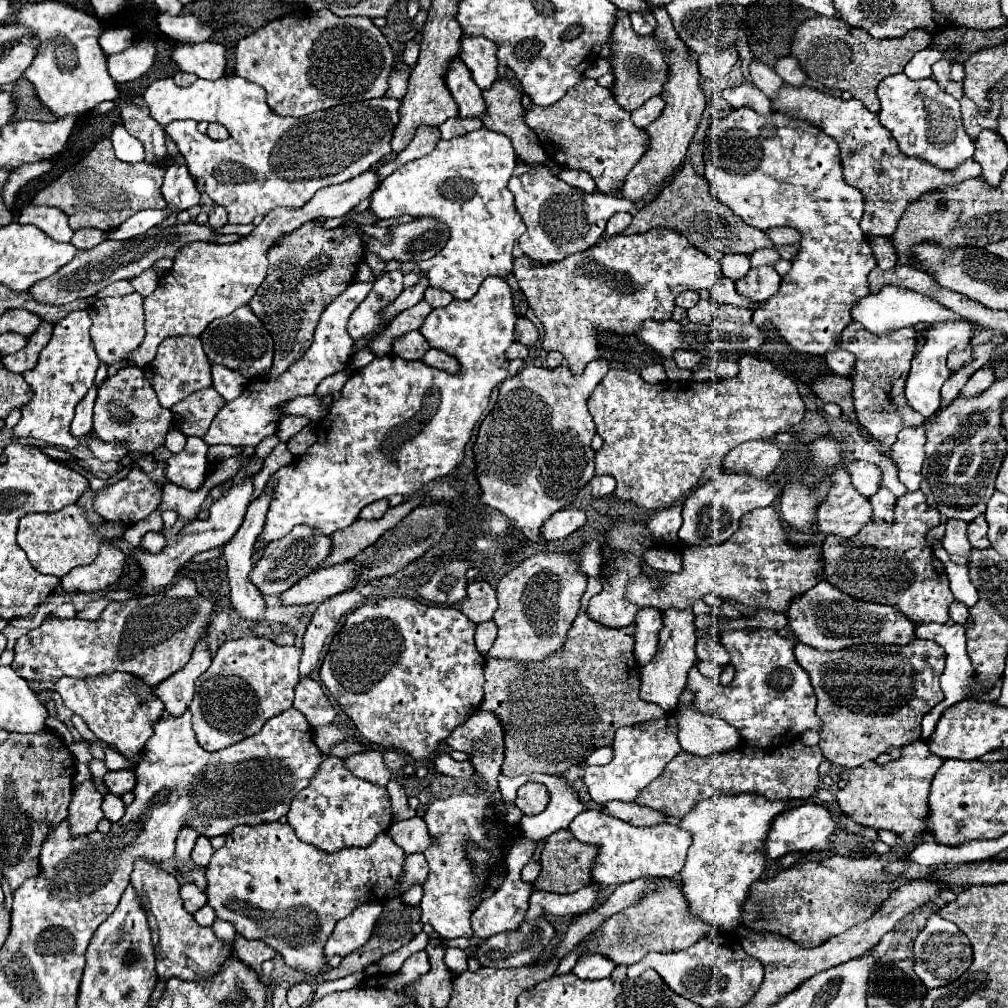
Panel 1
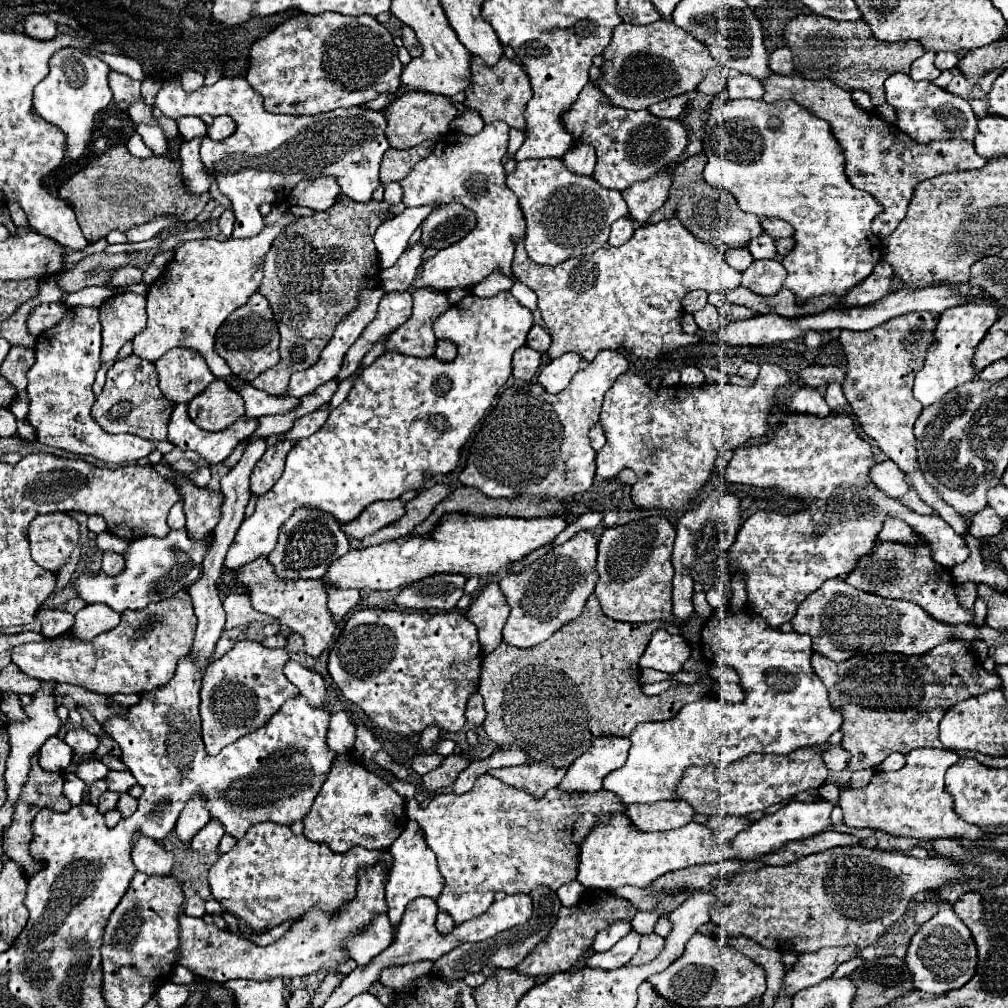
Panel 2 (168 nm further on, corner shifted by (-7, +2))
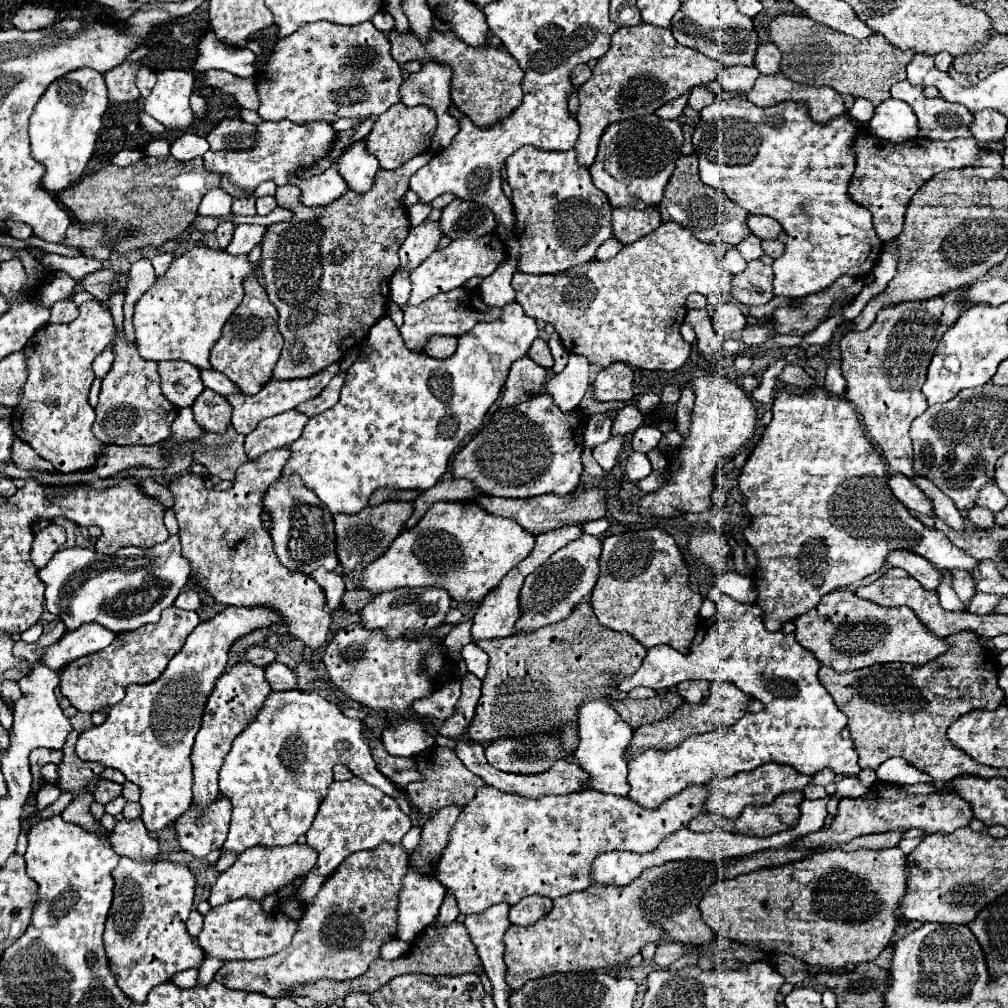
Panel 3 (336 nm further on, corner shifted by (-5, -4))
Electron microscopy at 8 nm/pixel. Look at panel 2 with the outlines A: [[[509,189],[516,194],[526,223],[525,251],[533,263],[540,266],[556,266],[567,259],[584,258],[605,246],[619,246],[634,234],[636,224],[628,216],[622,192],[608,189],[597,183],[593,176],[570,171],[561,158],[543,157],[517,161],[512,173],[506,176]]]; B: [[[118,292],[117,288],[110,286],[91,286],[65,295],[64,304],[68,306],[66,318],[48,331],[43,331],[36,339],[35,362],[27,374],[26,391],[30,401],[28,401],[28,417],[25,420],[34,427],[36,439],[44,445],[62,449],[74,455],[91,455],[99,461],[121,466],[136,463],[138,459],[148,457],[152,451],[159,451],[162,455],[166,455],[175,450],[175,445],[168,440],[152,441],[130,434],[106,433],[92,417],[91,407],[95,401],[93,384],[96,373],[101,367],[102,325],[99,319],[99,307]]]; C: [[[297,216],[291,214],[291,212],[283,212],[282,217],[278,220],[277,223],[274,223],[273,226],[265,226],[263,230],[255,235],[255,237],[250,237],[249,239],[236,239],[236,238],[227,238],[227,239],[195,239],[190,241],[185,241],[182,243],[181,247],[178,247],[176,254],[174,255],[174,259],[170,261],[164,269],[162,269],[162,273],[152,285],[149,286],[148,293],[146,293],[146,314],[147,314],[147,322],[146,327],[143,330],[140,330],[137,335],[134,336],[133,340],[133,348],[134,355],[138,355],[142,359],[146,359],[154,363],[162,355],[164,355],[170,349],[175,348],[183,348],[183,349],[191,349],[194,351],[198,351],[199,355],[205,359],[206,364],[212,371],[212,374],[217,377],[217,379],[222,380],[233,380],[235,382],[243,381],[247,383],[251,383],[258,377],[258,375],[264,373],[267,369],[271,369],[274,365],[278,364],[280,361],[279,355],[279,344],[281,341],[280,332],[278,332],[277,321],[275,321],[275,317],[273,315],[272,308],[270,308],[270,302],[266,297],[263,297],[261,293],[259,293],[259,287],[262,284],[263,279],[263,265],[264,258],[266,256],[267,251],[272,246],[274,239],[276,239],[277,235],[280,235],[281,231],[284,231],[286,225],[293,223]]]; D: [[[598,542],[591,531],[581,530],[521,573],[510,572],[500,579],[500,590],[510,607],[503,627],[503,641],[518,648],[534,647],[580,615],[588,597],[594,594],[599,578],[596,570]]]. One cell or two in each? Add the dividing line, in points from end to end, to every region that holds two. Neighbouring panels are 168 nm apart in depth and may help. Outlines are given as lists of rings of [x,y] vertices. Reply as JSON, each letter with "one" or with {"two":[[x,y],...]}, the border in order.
{"A":{"two":[[626,216],[621,216],[612,224],[608,233],[607,245]]},"B":{"two":[[68,308],[81,305],[96,306],[98,308]]},"C":{"two":[[258,292],[252,293],[238,306],[221,323],[214,336],[215,351],[240,380]]},"D":"one"}

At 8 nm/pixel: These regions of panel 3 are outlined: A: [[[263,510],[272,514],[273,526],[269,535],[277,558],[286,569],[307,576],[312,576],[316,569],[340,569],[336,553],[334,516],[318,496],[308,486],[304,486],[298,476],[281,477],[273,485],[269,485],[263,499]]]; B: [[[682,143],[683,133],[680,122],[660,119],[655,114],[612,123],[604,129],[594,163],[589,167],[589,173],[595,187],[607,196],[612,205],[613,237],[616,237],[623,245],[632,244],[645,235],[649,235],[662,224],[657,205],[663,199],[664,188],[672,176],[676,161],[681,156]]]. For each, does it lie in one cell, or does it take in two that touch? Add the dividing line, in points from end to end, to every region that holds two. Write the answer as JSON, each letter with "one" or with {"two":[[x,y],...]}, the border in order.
{"A":"one","B":{"two":[[656,206],[648,204],[640,208],[636,205],[621,205],[612,208]]}}

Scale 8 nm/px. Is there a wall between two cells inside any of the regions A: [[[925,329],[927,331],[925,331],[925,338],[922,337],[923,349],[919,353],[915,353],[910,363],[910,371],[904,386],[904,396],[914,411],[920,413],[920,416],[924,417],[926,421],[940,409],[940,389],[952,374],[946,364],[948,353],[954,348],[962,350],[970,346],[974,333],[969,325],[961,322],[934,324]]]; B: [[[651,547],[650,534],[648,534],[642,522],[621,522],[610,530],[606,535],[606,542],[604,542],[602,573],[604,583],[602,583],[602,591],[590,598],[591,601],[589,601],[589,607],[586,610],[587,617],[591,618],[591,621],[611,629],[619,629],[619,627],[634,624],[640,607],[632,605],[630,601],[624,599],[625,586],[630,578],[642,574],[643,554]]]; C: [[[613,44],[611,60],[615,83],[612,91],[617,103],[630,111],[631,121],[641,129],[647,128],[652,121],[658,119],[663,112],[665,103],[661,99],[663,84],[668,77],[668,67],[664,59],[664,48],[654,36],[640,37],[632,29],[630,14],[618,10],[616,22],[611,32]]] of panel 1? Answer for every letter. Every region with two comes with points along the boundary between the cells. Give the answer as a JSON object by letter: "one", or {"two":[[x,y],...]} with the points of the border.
{"A":"one","B":"one","C":{"two":[[659,96],[651,96],[630,111]]}}

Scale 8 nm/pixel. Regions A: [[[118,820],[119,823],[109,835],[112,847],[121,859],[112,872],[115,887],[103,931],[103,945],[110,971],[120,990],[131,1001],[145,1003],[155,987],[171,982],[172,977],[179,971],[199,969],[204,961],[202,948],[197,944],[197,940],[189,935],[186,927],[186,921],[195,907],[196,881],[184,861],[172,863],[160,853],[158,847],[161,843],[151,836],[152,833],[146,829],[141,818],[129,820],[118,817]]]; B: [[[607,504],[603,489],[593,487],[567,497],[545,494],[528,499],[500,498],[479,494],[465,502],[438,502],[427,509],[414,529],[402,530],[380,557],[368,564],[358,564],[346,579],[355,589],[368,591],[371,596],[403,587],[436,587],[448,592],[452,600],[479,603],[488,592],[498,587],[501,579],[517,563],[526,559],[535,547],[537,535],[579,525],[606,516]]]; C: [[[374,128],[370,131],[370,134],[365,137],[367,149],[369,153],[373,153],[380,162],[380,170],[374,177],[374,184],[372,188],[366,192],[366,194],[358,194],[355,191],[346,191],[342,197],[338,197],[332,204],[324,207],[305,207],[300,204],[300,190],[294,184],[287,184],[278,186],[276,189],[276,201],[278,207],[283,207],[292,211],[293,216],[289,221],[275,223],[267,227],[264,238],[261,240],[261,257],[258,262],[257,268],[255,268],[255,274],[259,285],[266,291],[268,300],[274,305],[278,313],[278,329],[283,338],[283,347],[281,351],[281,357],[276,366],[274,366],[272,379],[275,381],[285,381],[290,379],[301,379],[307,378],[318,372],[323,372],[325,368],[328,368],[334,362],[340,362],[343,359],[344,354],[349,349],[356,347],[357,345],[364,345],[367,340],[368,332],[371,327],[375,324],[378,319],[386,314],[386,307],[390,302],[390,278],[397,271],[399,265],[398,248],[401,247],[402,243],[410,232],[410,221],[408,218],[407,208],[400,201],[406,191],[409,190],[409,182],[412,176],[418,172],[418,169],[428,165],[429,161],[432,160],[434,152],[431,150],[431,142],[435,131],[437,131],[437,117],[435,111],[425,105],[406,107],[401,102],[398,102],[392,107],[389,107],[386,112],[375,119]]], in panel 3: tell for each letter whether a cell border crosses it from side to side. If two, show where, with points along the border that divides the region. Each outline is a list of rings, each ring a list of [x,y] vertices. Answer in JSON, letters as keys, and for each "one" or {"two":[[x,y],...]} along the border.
{"A":{"two":[[121,856],[143,861],[154,860],[163,856]]},"B":{"two":[[470,500],[491,514],[512,518],[535,536]]},"C":{"two":[[430,150],[424,150],[394,168],[381,168]]}}

